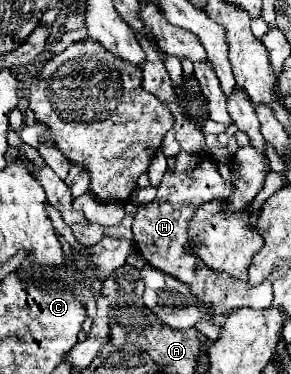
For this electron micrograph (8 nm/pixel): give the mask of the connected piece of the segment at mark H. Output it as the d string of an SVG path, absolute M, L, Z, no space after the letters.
M178 153L174 157L176 167L164 173L164 179L158 185L158 195L150 203L140 203L136 209L136 217L132 223L132 233L138 245L138 251L146 257L146 261L164 271L172 277L190 285L190 289L204 301L204 305L212 307L216 313L224 313L228 309L250 307L250 309L266 309L272 307L272 285L264 281L262 285L254 287L244 281L232 279L232 275L224 271L214 271L196 259L188 247L188 227L192 215L198 207L206 201L226 199L232 195L234 187L226 181L220 171L216 169L216 161L208 155L194 155L194 153Z

